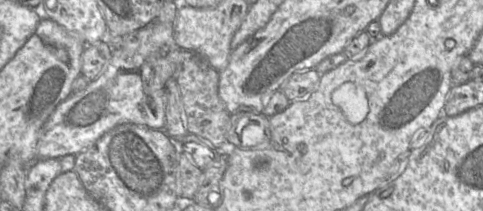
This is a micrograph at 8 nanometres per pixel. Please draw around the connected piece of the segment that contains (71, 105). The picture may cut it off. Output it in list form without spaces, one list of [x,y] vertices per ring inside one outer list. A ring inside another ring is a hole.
[[[152,21],[143,28],[122,37],[121,40],[113,40],[111,58],[102,73],[90,81],[85,89],[72,93],[60,102],[45,123],[37,144],[37,159],[60,159],[68,154],[76,156],[120,124],[132,123],[164,130],[166,123],[164,87],[175,74],[181,50],[174,39],[173,23]]]

